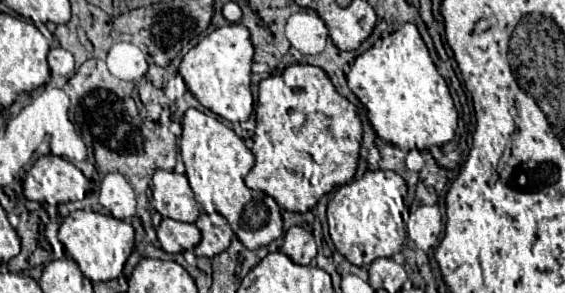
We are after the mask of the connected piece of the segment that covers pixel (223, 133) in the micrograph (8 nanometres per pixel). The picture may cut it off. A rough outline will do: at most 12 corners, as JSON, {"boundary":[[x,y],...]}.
{"boundary":[[188,109],[180,157],[196,201],[242,245],[282,235],[278,203],[244,177],[254,155]]}

